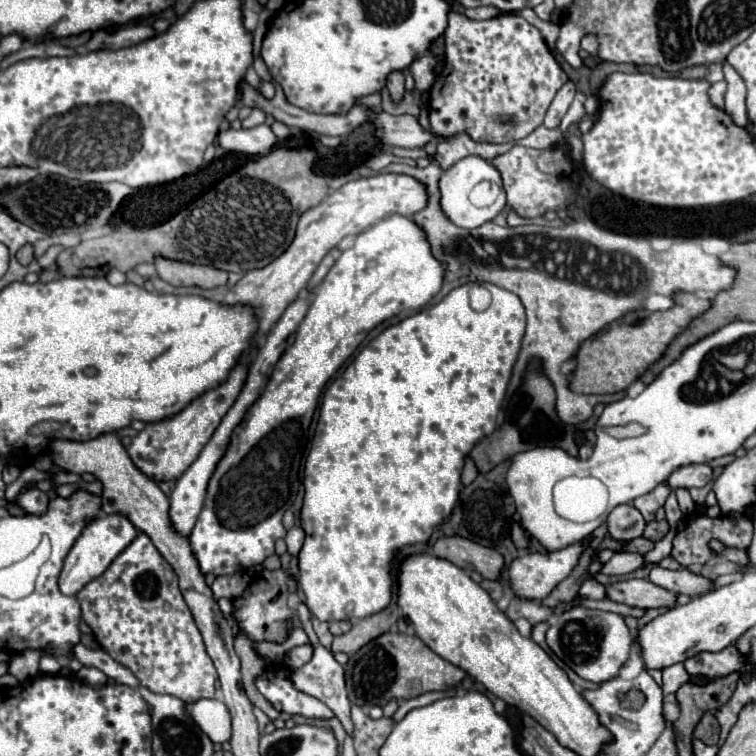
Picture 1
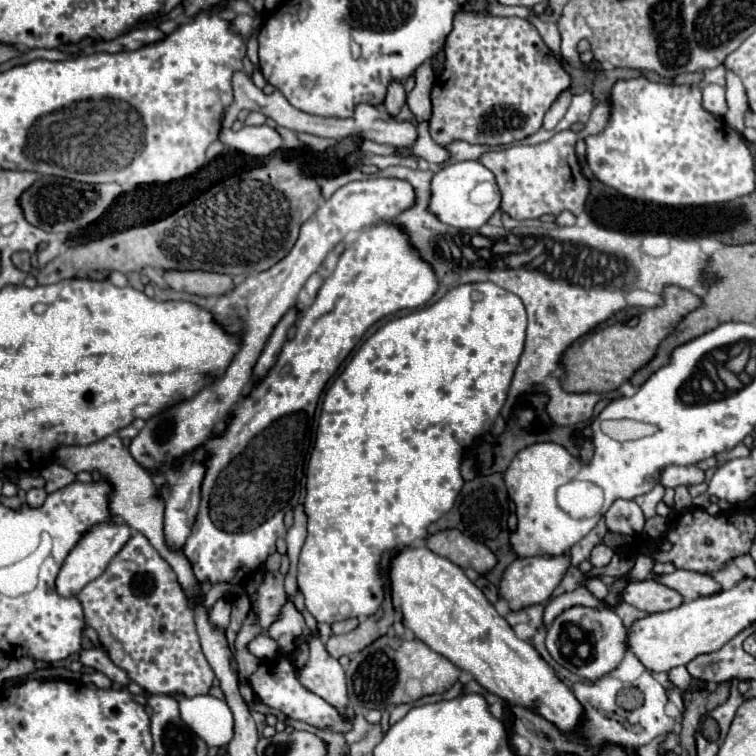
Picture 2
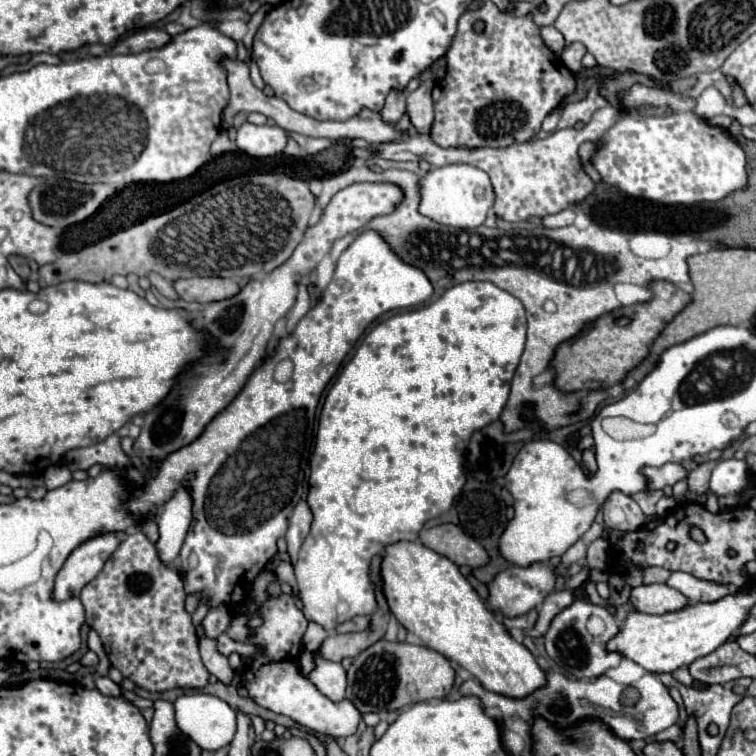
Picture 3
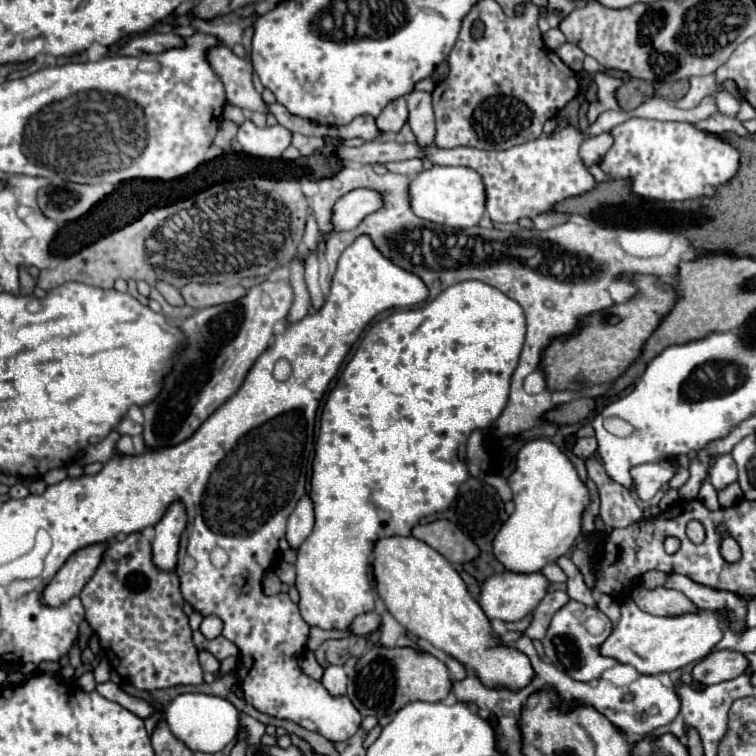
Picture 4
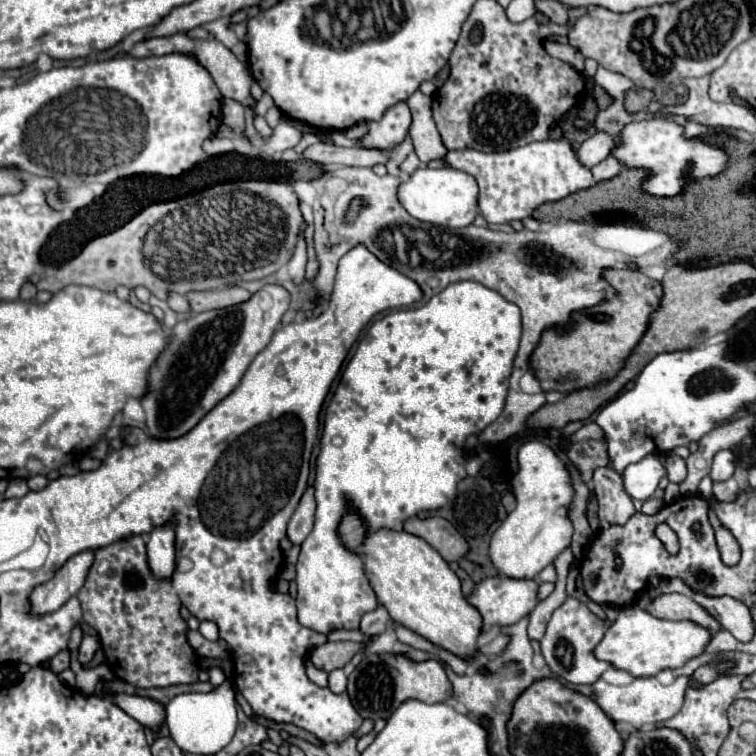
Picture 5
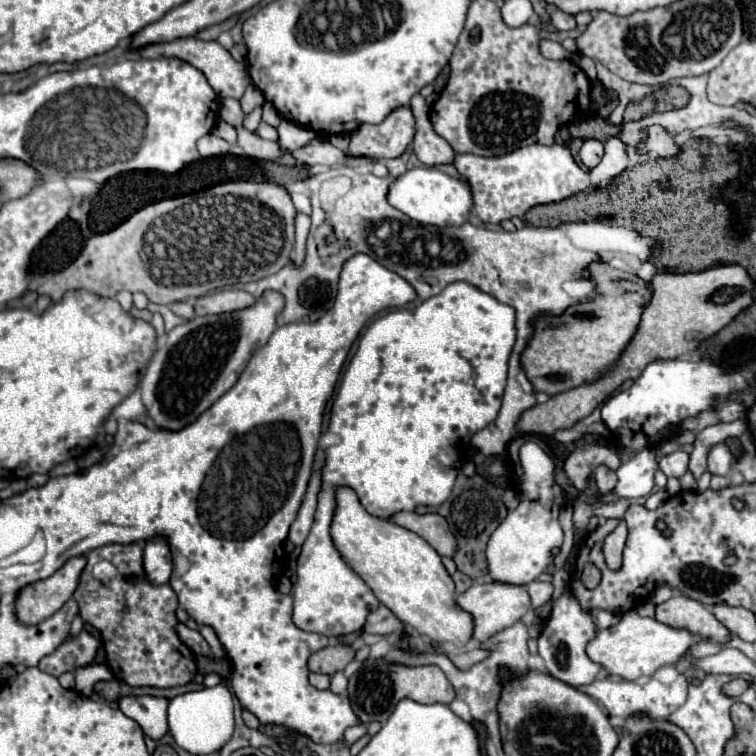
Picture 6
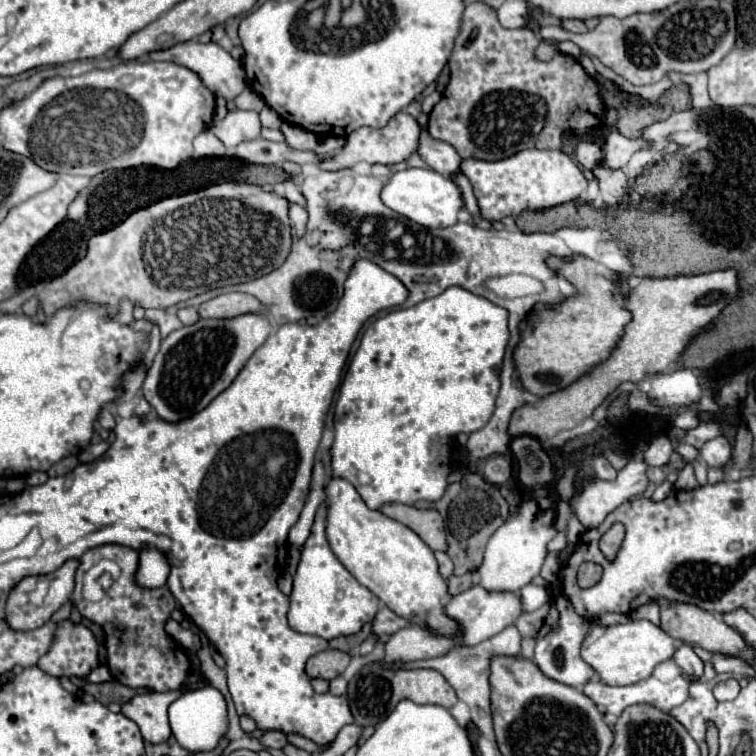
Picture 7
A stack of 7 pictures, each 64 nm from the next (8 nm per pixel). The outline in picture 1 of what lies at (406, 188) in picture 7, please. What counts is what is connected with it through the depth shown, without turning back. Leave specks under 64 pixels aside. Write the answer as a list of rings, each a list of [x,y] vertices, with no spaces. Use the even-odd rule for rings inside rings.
[[[466,156],[456,162],[452,168],[444,170],[440,178],[440,192],[442,192],[442,208],[444,214],[460,228],[478,228],[484,222],[494,220],[506,206],[506,192],[502,186],[500,172],[482,156]]]

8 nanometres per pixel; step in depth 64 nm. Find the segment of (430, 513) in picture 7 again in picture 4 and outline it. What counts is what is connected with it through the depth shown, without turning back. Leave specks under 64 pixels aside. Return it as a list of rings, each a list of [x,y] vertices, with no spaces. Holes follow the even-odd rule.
[[[436,520],[430,524],[420,524],[412,530],[412,536],[432,546],[452,564],[472,562],[480,556],[478,546],[452,522]]]

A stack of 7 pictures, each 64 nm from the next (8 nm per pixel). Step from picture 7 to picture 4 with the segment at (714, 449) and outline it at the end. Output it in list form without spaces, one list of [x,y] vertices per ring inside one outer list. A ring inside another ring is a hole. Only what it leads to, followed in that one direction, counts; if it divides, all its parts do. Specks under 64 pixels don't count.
[[[722,454],[716,458],[714,468],[710,470],[710,484],[716,490],[724,490],[726,486],[738,482],[738,466],[730,454]]]

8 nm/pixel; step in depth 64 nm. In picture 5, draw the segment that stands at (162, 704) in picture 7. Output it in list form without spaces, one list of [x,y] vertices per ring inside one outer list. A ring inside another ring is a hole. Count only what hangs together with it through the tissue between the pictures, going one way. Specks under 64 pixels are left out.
[[[104,694],[112,702],[116,702],[124,712],[128,712],[132,718],[136,718],[140,724],[158,728],[164,722],[164,706],[142,696],[130,696],[130,694]]]

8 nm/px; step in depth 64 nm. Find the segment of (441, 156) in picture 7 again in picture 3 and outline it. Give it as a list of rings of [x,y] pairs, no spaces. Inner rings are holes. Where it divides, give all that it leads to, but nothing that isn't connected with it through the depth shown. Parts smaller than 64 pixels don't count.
[[[424,76],[418,90],[410,92],[406,98],[406,112],[410,114],[410,120],[418,132],[430,132],[432,120],[434,120],[434,110],[432,110],[432,78]]]

